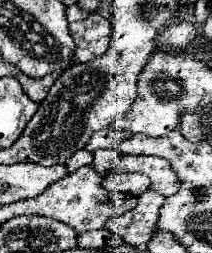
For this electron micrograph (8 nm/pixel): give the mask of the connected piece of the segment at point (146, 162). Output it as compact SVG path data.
M120 156L118 170L120 172L146 174L152 180L150 190L160 192L164 196L172 196L180 188L180 180L176 182L176 178L178 178L176 172L172 170L168 160L164 160L164 158L156 158L156 156Z

